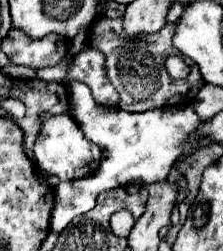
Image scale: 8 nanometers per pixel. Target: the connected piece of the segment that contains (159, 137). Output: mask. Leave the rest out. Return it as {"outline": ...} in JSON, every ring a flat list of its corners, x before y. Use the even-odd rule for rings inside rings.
{"outline":[[71,81,69,91,69,113,79,123,87,139,103,149,103,159,95,175,81,181,67,181,55,187,55,211,51,213,51,231,61,233,71,219,93,209,99,193,129,185,129,183,157,183,165,181,173,163,181,153,181,145,199,127,201,119,193,111,193,105,185,107,163,107,145,113,127,113,123,109,107,109,91,97,87,85]]}

